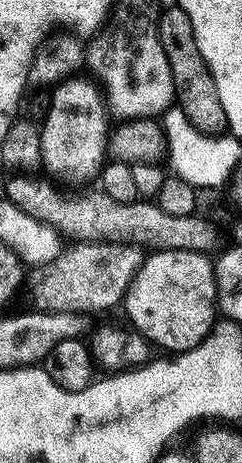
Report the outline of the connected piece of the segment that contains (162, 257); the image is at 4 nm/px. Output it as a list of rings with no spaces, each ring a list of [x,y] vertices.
[[[158,250],[142,261],[139,272],[131,280],[125,294],[123,311],[129,317],[128,325],[144,336],[152,345],[167,349],[170,353],[181,353],[197,347],[218,321],[217,281],[213,271],[214,263],[208,253],[200,250]]]

